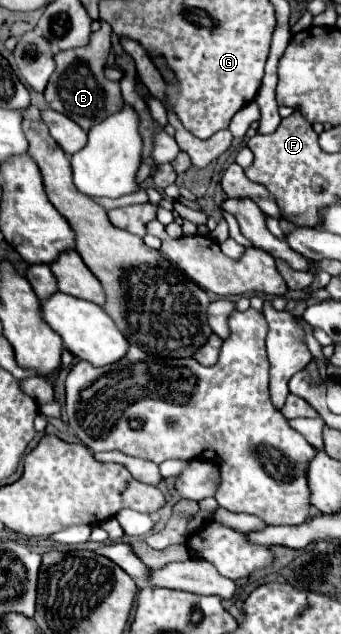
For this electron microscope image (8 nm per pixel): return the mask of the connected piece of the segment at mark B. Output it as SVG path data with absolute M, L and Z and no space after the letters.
M100 19L99 21L100 30L92 34L88 46L62 50L54 56L56 70L46 86L46 92L44 92L46 102L52 110L68 116L86 132L92 128L92 124L102 122L104 118L108 118L108 114L116 112L124 104L122 94L120 94L120 84L106 80L106 76L104 76L104 68L106 68L110 46L112 46L112 40L110 40L112 30L108 23Z

